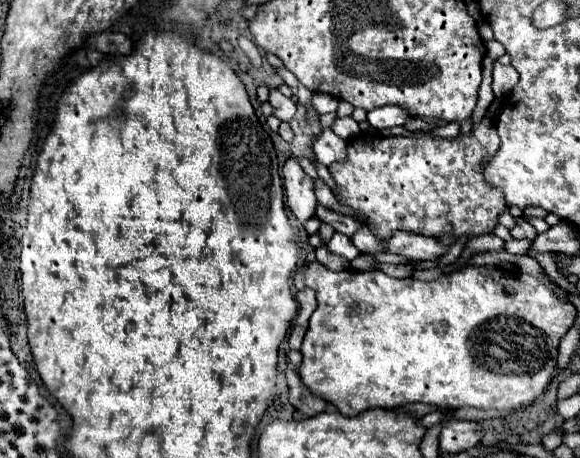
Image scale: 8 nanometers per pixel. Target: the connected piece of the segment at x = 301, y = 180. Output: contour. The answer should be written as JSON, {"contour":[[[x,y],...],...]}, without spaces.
{"contour":[[[289,158],[283,166],[283,186],[289,210],[299,222],[307,222],[315,214],[317,198],[313,192],[313,180],[303,172],[295,158]]]}

